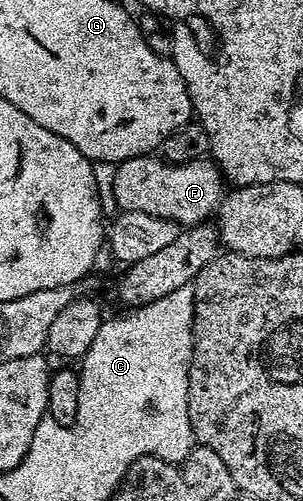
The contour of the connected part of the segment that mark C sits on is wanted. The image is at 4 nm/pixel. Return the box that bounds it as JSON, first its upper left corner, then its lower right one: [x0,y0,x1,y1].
[77,285,195,470]

